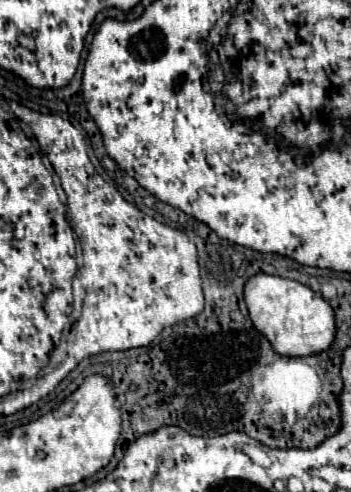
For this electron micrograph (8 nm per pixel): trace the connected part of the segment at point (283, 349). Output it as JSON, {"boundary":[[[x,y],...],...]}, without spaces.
{"boundary":[[[257,273],[245,283],[245,303],[253,325],[269,339],[279,355],[305,357],[321,353],[333,341],[335,317],[331,305],[299,281]]]}

